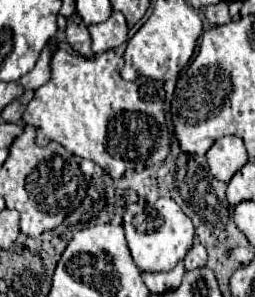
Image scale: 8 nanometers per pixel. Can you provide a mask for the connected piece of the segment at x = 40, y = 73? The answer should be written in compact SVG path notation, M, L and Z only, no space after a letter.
M54 45L52 47L46 47L40 53L34 69L20 79L20 85L24 89L38 89L38 87L42 87L50 79L50 53L52 53L52 49L54 49Z

